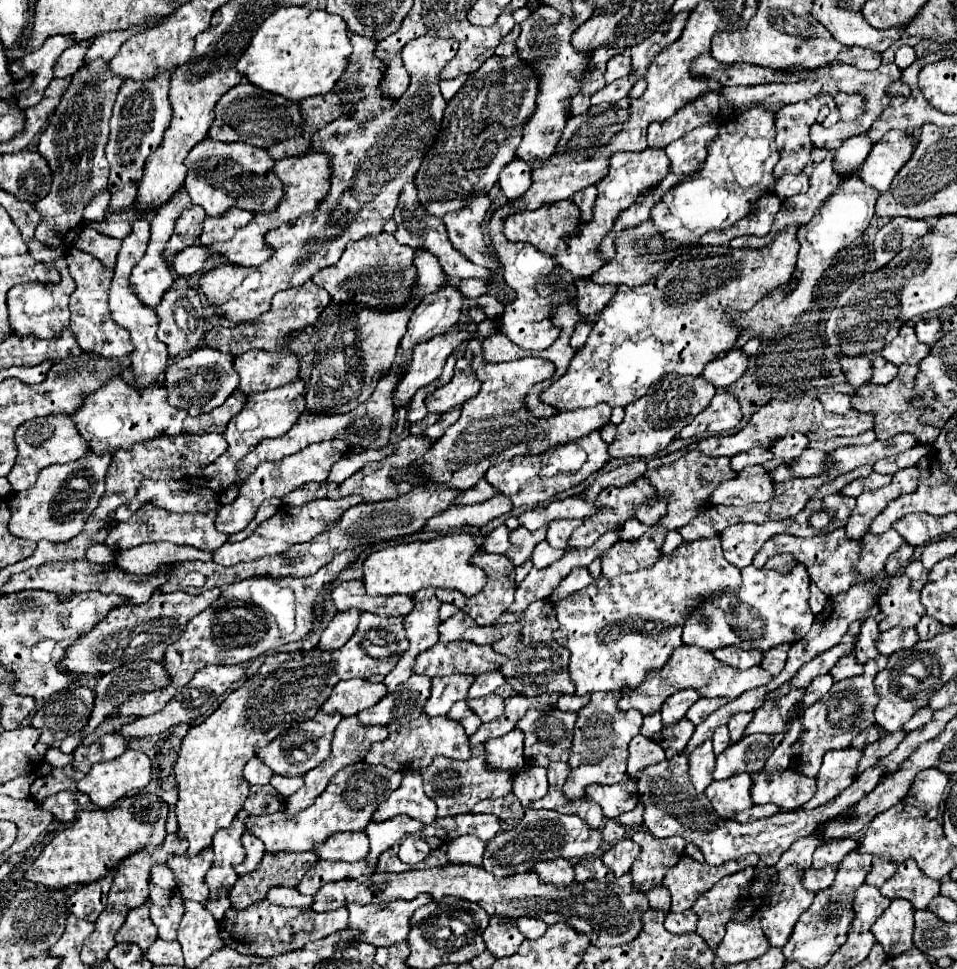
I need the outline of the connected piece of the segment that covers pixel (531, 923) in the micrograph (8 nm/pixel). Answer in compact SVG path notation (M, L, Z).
M519 917L515 923L517 923L517 929L525 935L525 939L531 939L531 941L539 939L547 929L547 925L543 921L533 919L533 917Z

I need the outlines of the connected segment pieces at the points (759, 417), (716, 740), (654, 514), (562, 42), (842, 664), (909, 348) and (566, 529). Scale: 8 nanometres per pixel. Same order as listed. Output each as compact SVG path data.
M801 397L801 399L791 399L791 401L771 401L771 403L763 405L743 429L739 429L733 435L707 437L707 439L699 441L699 449L707 457L721 457L721 455L733 457L733 455L749 451L753 447L773 447L773 443L777 439L781 439L783 435L787 435L791 429L807 435L809 439L829 439L829 437L837 437L837 435L851 437L851 435L859 435L867 429L873 429L873 415L859 413L855 409L851 409L845 415L827 413L827 411L823 411L821 403L811 397Z
M723 725L723 727L719 727L719 731L715 731L713 733L713 751L715 751L715 755L719 755L719 753L723 753L727 747L729 747L729 735L727 735L727 727Z
M657 499L651 507L649 505L639 507L639 511L633 517L643 521L645 525L655 525L655 519L659 519L659 515L663 515L663 511L665 511L665 503L663 503L663 499Z
M573 1L573 13L575 13L573 17L565 17L551 7L539 5L521 23L521 35L517 39L519 57L527 59L527 63L535 63L535 71L539 71L539 81L543 81L543 91L539 91L537 99L537 111L523 129L523 141L517 151L517 157L521 157L527 163L531 163L535 157L545 159L547 155L555 153L559 131L563 131L563 123L569 117L565 101L573 97L575 91L579 89L579 79L583 77L583 71L587 69L589 63L587 55L579 55L579 51L571 47L571 35L583 21L591 17L591 7L587 7L587 3Z
M845 655L843 659L839 659L839 663L835 663L829 675L833 677L833 681L841 681L841 679L849 679L861 673L863 673L863 667L855 661L855 655Z
M903 325L899 329L899 335L889 345L883 347L881 355L895 365L905 365L905 363L917 365L921 363L921 359L929 355L929 351L931 347L917 339L915 329L911 325Z
M559 519L553 521L549 525L549 533L547 533L547 543L555 549L569 549L569 539L573 535L573 531L581 525L581 519Z

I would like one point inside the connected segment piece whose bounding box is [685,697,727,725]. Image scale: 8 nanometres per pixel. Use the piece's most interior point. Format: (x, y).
(698, 713)

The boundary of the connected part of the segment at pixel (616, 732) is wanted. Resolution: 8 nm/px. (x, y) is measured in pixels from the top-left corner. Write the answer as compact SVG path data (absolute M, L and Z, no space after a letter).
M621 691L593 693L589 703L579 711L575 739L569 751L569 767L571 773L563 785L563 793L569 801L577 801L585 797L585 787L591 783L615 783L625 775L627 767L627 745L639 735L643 725L643 715L637 711L619 711L617 701L621 699Z

